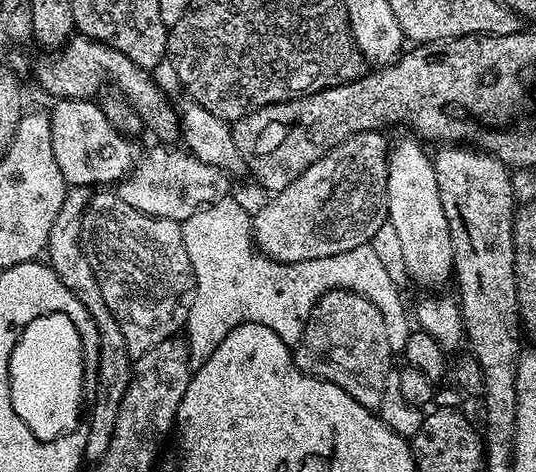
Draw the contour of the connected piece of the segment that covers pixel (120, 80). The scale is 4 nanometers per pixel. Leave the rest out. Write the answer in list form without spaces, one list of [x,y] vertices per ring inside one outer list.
[[[80,33],[74,34],[58,55],[61,56],[57,63],[41,63],[37,67],[37,79],[47,94],[57,99],[93,99],[98,94],[97,86],[100,83],[114,83],[117,86],[114,87],[116,94],[122,95],[135,108],[142,124],[148,130],[150,127],[161,138],[158,140],[162,144],[172,144],[176,140],[173,138],[178,138],[178,108],[172,107],[165,100],[160,85],[149,76],[152,74],[146,68],[135,65],[135,61],[105,43],[89,39]]]

